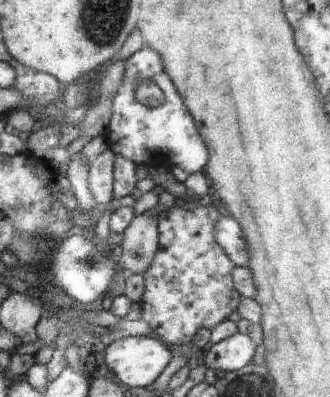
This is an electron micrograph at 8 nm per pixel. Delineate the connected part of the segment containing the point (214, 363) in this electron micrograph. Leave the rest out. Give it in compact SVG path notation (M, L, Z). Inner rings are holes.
M238 332L220 343L209 345L205 365L214 371L220 369L226 373L242 369L252 361L257 347L248 334Z

